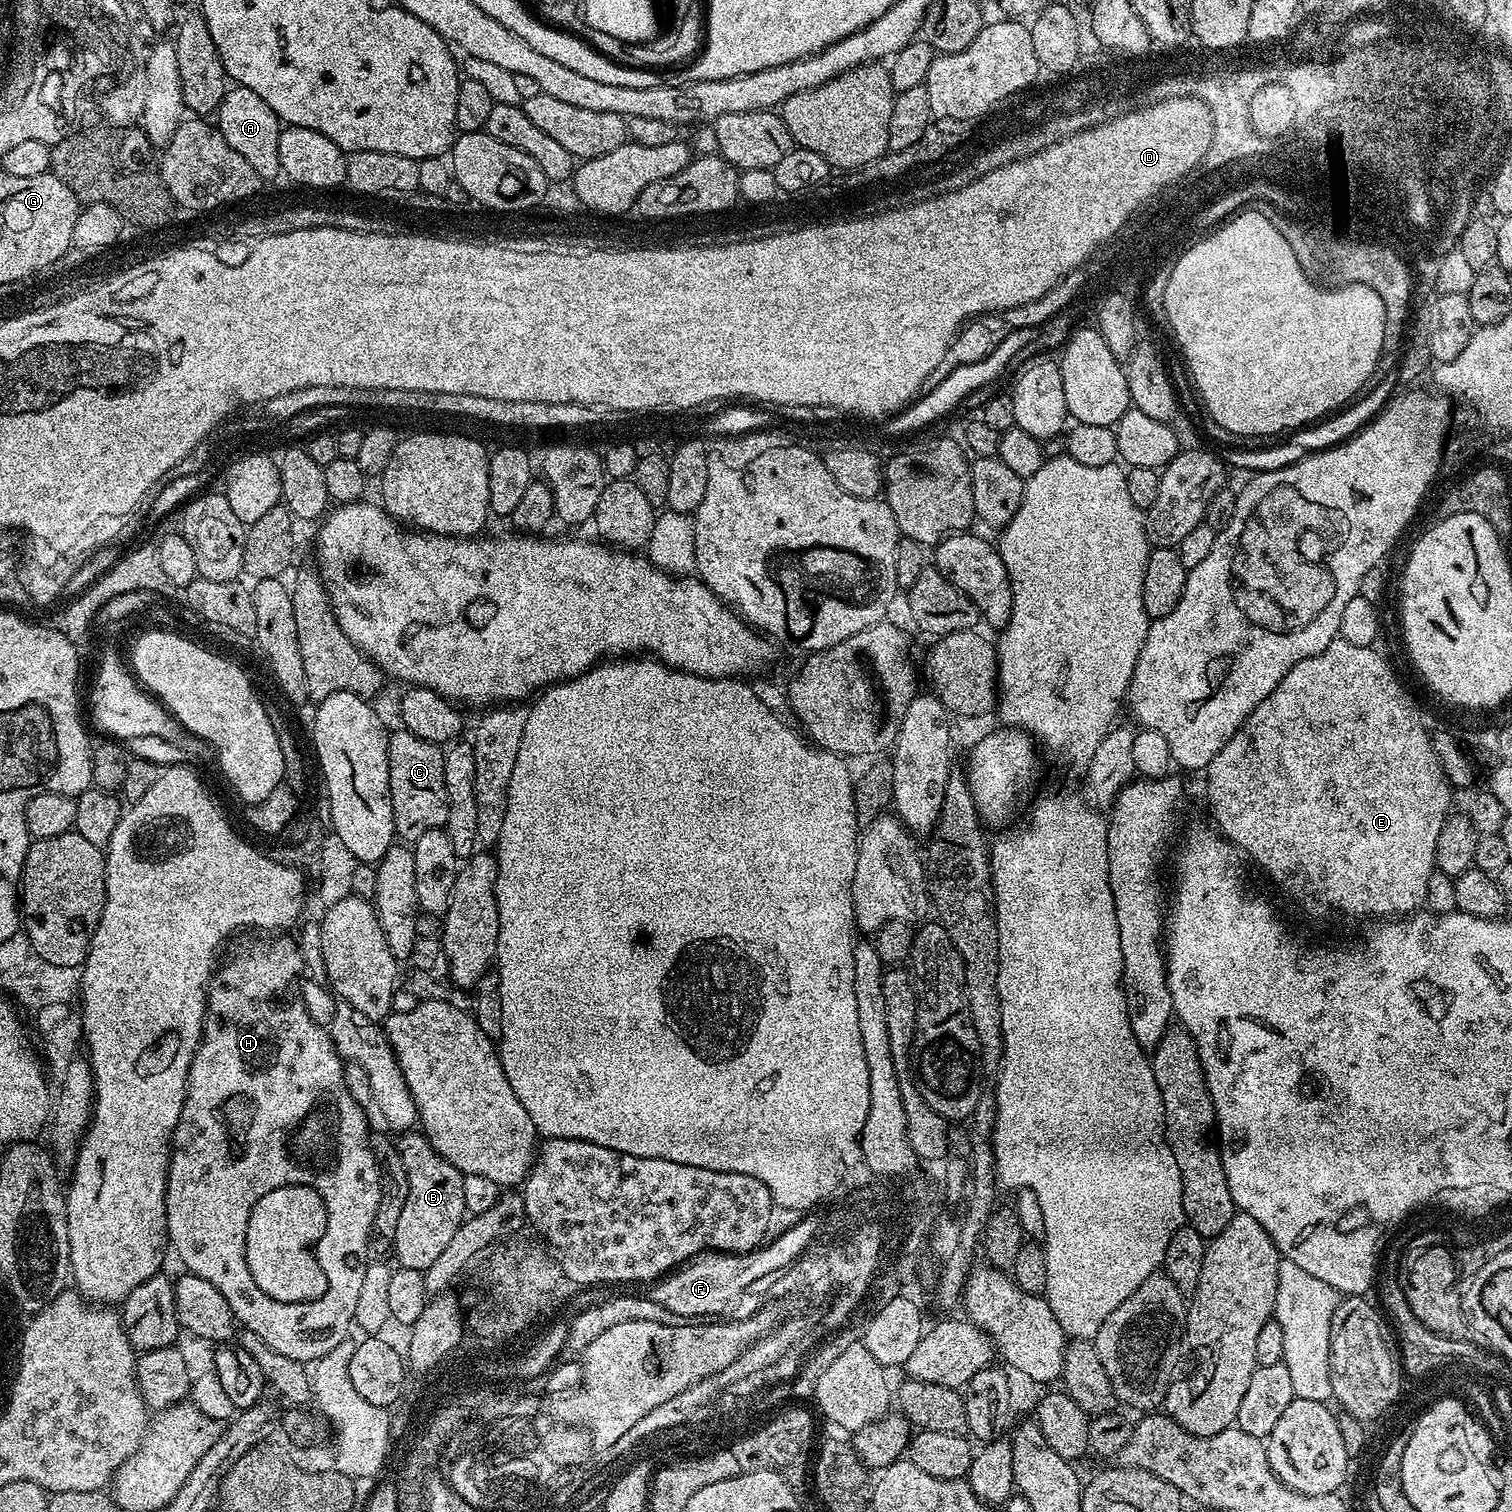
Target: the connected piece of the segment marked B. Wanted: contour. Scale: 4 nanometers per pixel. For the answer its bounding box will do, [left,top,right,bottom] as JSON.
[394,1130,466,1272]

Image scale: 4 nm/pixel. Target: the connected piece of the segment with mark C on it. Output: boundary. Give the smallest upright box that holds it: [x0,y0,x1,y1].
[388,730,448,842]

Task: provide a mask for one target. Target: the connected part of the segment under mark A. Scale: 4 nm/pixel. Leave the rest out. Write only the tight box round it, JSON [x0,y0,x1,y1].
[214,87,282,182]

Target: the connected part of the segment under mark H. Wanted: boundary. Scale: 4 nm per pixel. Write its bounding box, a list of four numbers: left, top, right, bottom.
[164,934,380,1362]

